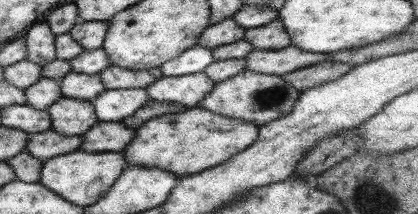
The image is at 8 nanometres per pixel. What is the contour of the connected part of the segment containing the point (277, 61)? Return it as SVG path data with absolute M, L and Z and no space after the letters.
M289 44L283 49L255 49L247 52L245 69L267 75L283 75L292 71L327 61L331 55L327 53L311 53L301 51L299 47Z

